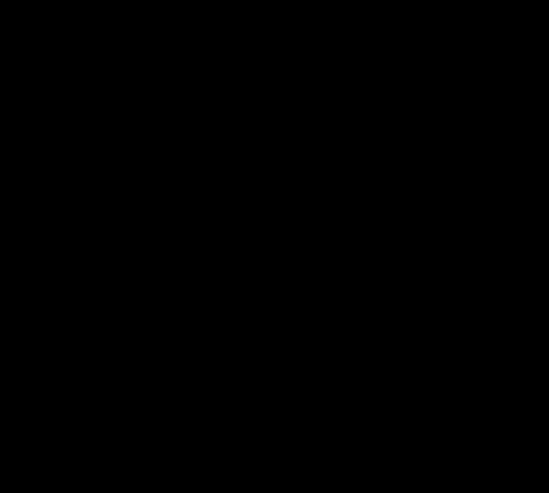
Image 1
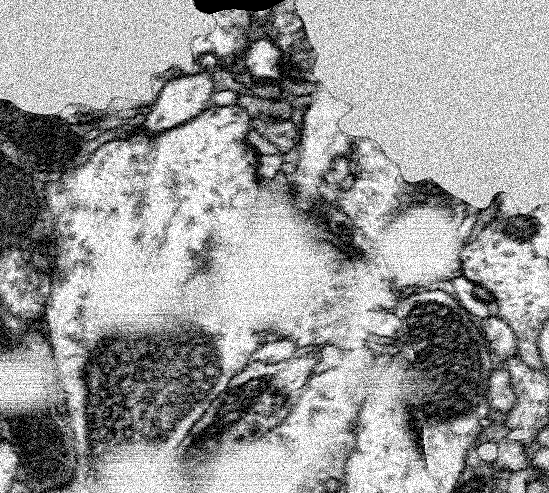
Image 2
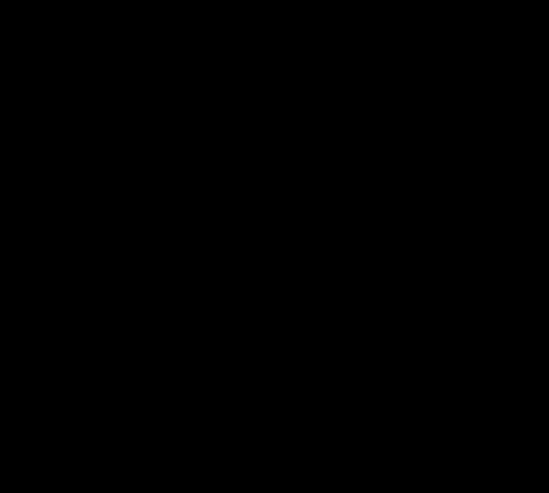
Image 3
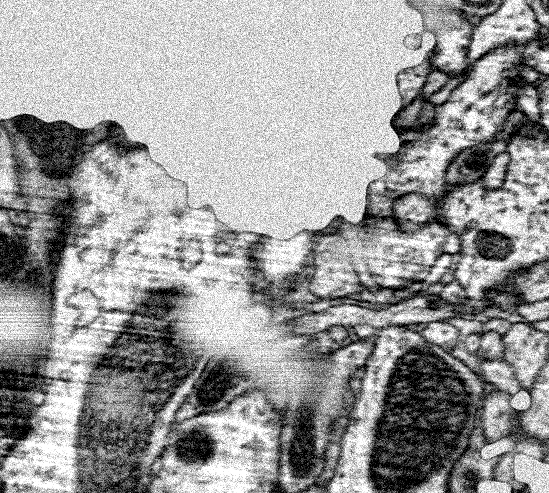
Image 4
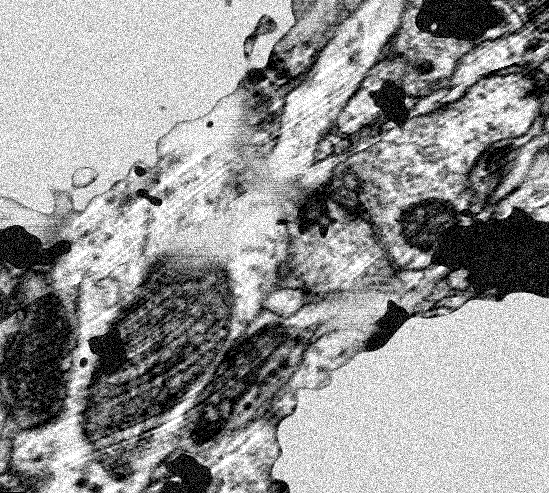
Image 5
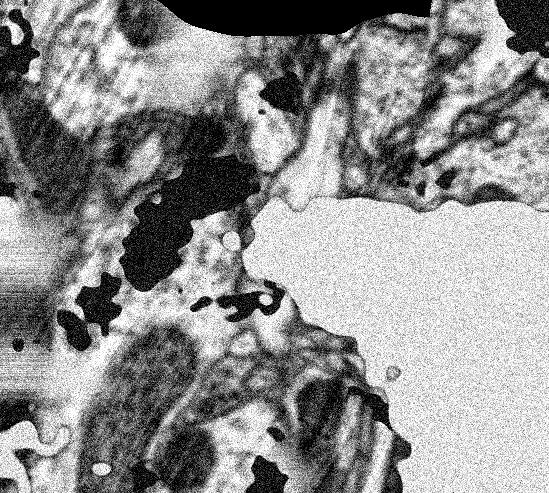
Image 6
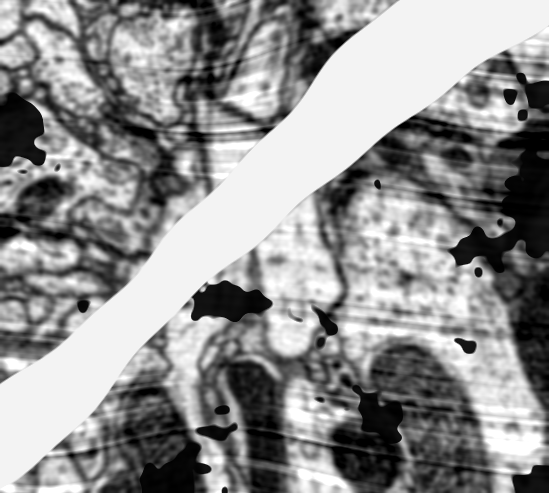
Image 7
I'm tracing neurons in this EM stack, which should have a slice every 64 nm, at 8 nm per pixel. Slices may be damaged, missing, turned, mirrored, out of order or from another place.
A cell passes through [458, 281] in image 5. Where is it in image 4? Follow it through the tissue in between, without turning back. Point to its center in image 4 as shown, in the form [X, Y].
[453, 293]

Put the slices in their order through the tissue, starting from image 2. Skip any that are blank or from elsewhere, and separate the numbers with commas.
2, 5, 4, 6, 7

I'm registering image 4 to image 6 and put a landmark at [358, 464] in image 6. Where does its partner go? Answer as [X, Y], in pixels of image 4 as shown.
[341, 438]

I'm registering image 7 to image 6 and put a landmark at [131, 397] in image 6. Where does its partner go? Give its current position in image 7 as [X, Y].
[431, 396]

